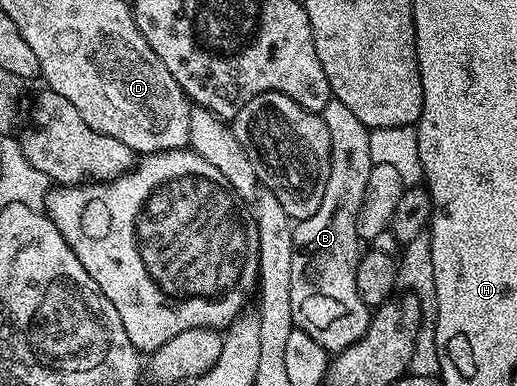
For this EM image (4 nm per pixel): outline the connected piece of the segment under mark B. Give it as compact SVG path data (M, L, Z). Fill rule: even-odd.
M332 98L324 106L324 110L320 115L324 126L328 126L330 173L328 174L328 186L324 186L324 198L320 201L320 207L317 208L316 214L312 214L307 220L299 220L294 224L294 245L292 246L292 318L294 319L294 327L297 331L308 334L308 338L316 341L327 354L337 354L348 346L352 346L370 328L372 308L365 304L356 286L356 270L360 257L360 249L358 250L360 241L358 239L358 231L356 230L356 222L360 214L360 202L364 202L364 190L368 187L368 174L372 174L374 163L372 162L372 150L368 150L368 138L370 137L371 129L366 128L364 122L360 122L360 118L356 118L356 114L352 114L352 110L348 110L348 106L344 106L344 102Z

